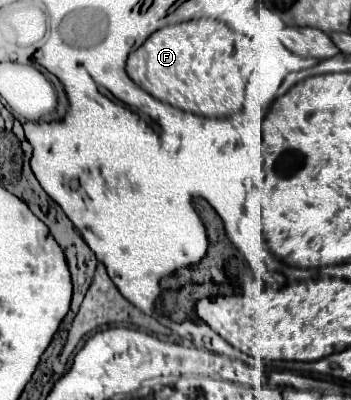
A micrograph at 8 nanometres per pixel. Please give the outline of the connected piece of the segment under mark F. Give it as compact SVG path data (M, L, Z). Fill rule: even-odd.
M198 19L152 33L142 47L130 53L126 73L162 103L204 117L228 117L242 109L246 81L252 73L250 59L252 47L246 35L214 19Z

